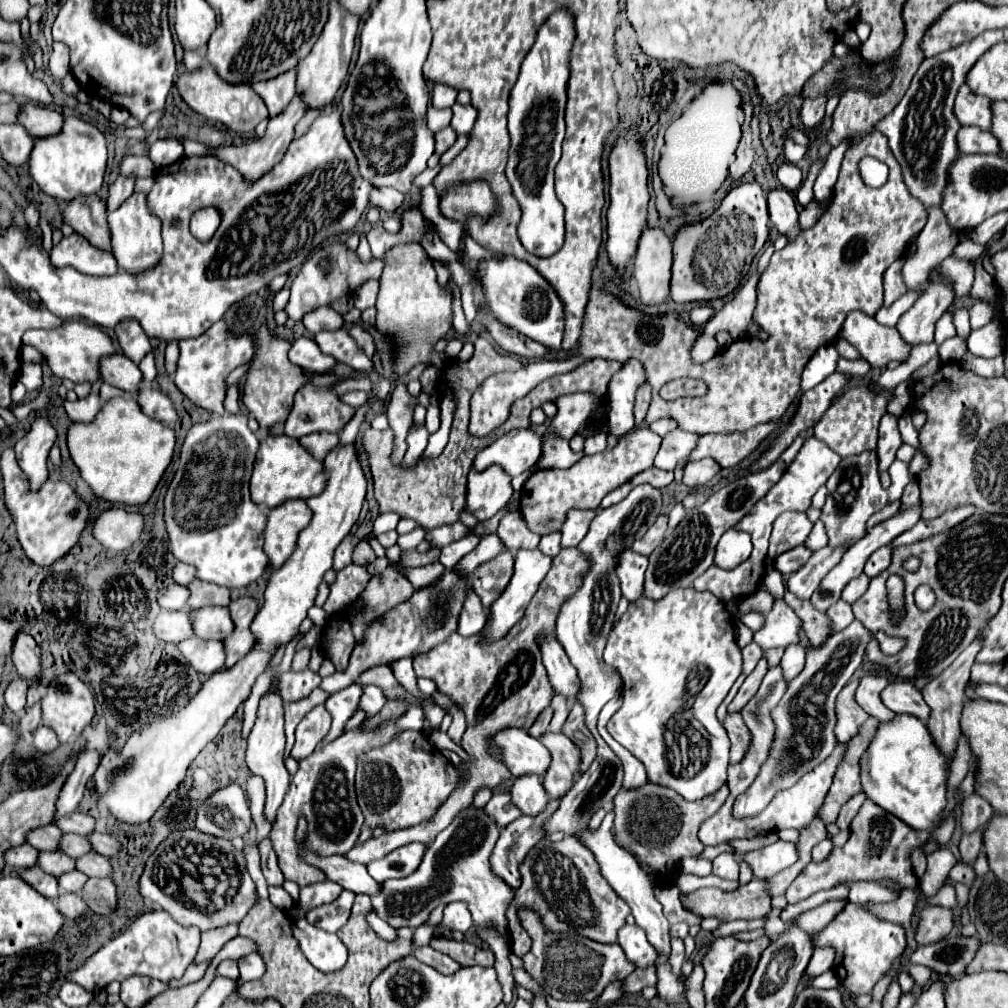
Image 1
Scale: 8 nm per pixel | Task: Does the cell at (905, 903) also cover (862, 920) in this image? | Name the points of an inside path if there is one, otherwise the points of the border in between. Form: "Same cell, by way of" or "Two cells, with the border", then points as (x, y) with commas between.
Two cells, with the border (862, 905), (863, 908), (879, 917), (879, 919), (897, 923), (897, 925), (901, 925), (905, 929), (907, 946), (902, 958)

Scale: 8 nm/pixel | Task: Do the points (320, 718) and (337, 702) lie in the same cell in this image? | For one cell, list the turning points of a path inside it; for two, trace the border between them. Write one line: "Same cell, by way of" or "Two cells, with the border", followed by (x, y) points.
Two cells, with the border (320, 745), (328, 731), (330, 731), (333, 721), (332, 716), (323, 704)

